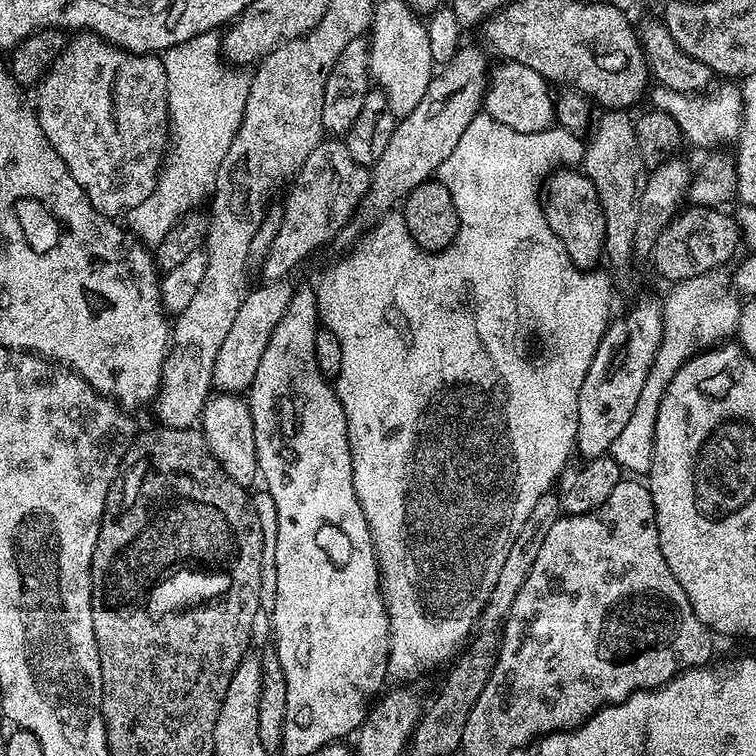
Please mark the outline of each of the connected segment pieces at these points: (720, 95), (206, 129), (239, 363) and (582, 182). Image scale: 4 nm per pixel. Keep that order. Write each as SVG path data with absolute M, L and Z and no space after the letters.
M720 82L715 86L709 87L706 94L695 92L679 92L670 90L663 86L656 86L651 89L650 102L652 108L662 110L678 122L681 137L692 144L697 144L705 150L715 149L722 146L724 142L735 141L739 137L740 129L743 127L744 114L744 93L735 83Z
M215 31L203 32L200 36L182 42L174 49L176 56L176 72L174 68L174 152L176 148L176 168L161 167L156 177L156 188L146 198L146 202L138 202L126 214L127 227L132 227L131 235L145 246L155 246L166 238L168 231L184 217L187 212L197 211L200 204L209 199L216 186L218 166L222 158L226 158L226 150L230 142L234 142L234 134L238 134L238 126L246 110L246 98L250 94L251 75L236 66L229 66L222 59L222 40Z
M287 279L270 280L261 283L261 288L256 288L245 295L244 301L238 306L238 314L234 314L234 322L226 333L226 339L218 350L218 358L214 358L214 374L212 386L220 394L244 394L251 389L254 374L258 374L258 365L262 363L262 354L266 354L266 346L270 342L270 334L274 334L274 326L286 314L286 306L292 301L293 285L288 285Z
M561 167L548 176L543 186L542 199L546 222L566 246L570 262L574 262L574 266L581 270L595 269L599 265L596 263L600 256L602 260L605 255L606 222L602 206L598 202L598 190L594 190L594 182L590 182L590 178L585 176L583 171Z

